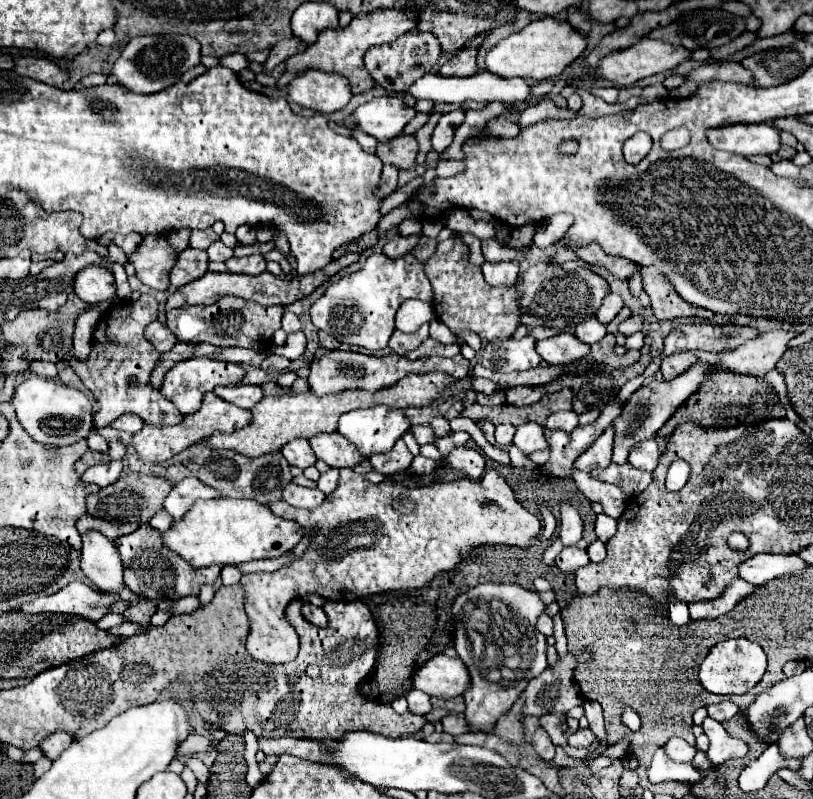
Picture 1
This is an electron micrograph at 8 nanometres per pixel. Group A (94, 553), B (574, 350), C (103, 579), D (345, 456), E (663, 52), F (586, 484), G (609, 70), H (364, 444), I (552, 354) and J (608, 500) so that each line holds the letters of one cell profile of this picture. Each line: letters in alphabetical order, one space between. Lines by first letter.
A C
B I
D
E G
F J
H

